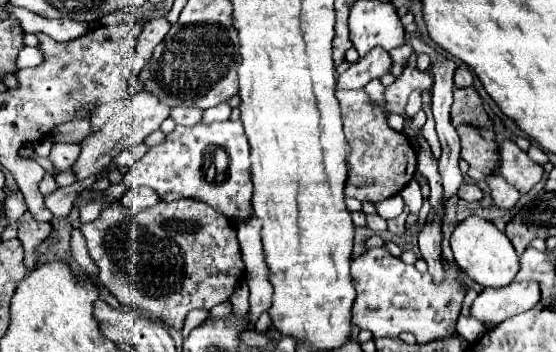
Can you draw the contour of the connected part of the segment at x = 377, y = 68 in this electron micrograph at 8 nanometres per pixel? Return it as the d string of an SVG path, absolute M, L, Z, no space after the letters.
M374 48L356 64L352 64L344 74L338 76L338 90L360 90L370 80L382 78L390 70L390 54L382 52L382 48Z

